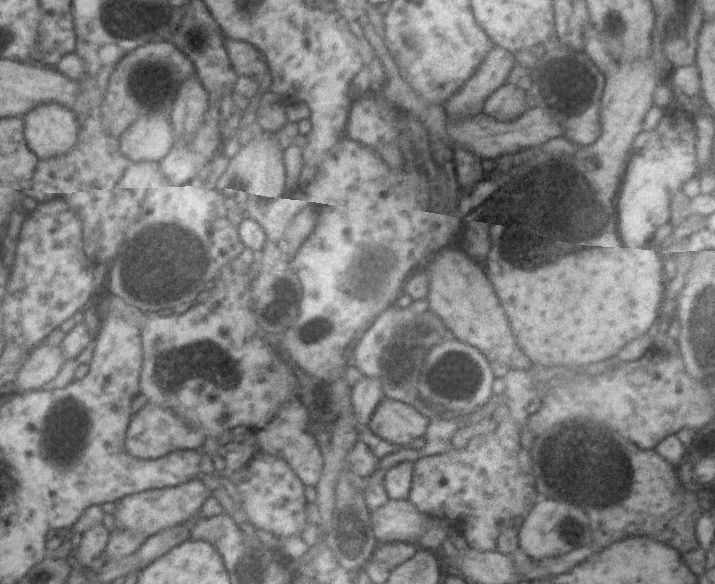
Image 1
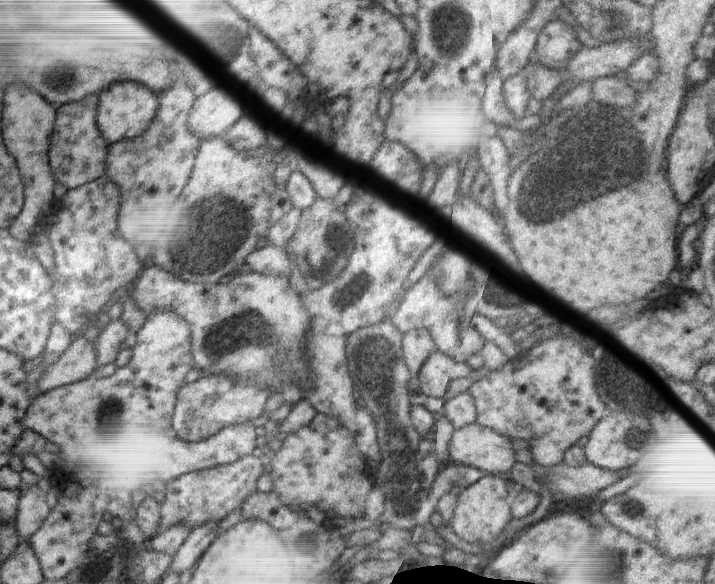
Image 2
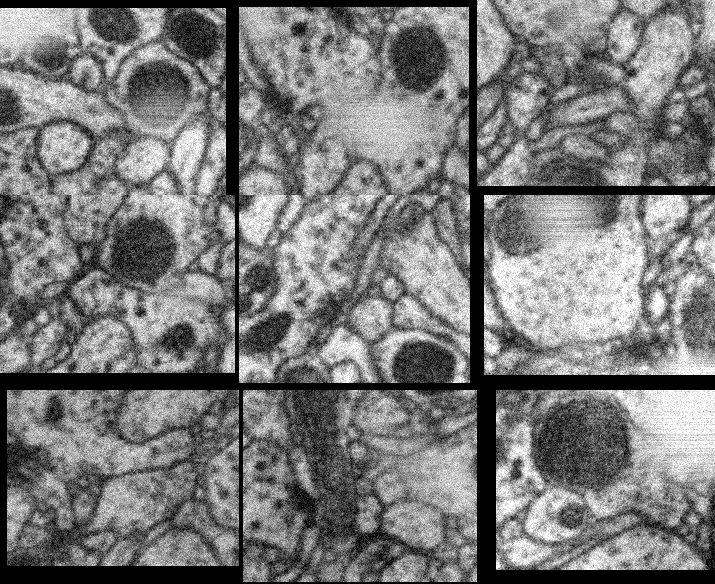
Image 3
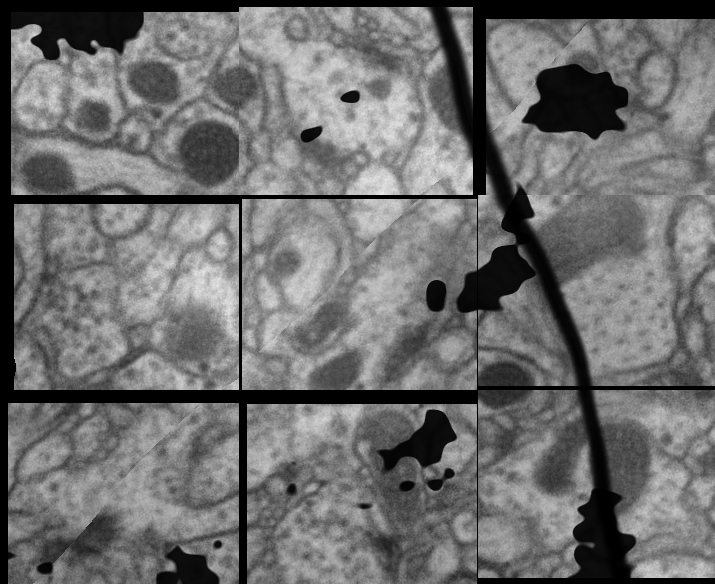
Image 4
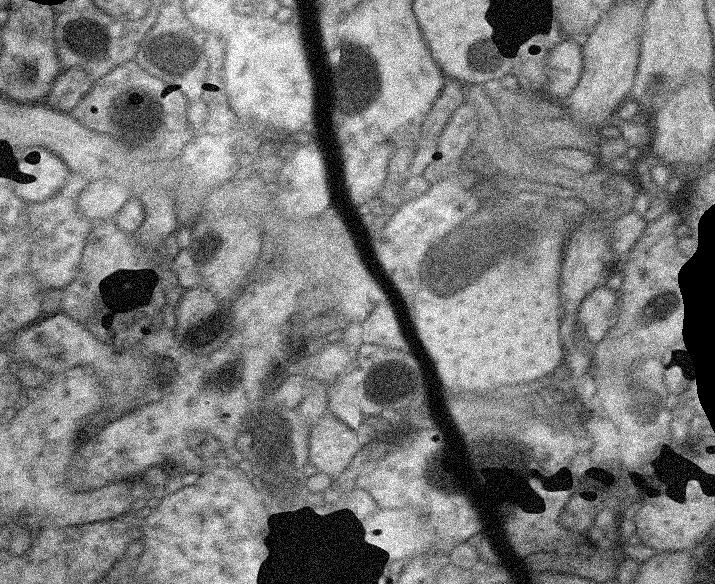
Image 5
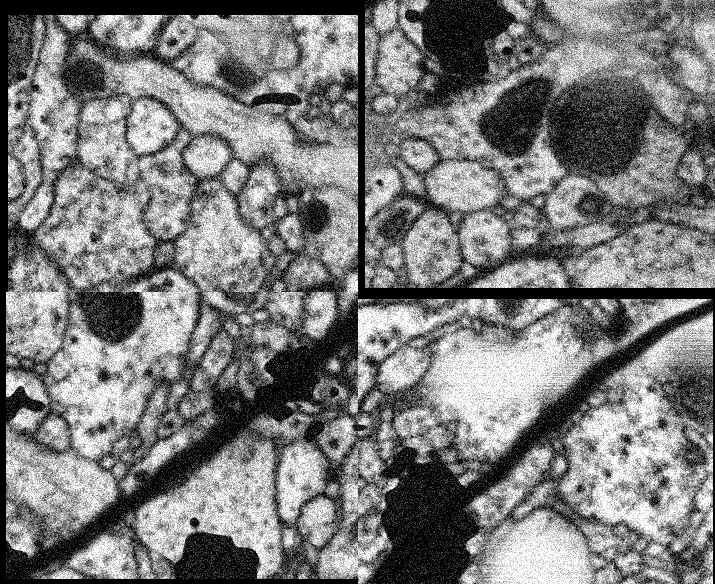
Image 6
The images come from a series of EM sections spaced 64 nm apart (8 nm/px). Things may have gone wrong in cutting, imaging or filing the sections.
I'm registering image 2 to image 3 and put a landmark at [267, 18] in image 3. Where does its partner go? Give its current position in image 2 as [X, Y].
[291, 9]

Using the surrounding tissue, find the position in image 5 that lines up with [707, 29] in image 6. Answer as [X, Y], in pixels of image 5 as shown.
[623, 399]

